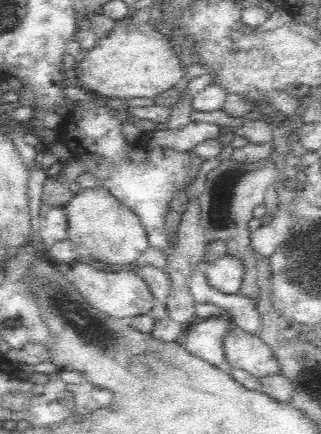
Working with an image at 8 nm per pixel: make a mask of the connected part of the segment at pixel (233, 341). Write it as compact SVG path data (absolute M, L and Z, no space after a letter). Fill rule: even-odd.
M231 321L223 338L223 350L228 366L243 369L262 379L269 374L279 374L281 369L271 348L257 334L241 330Z

